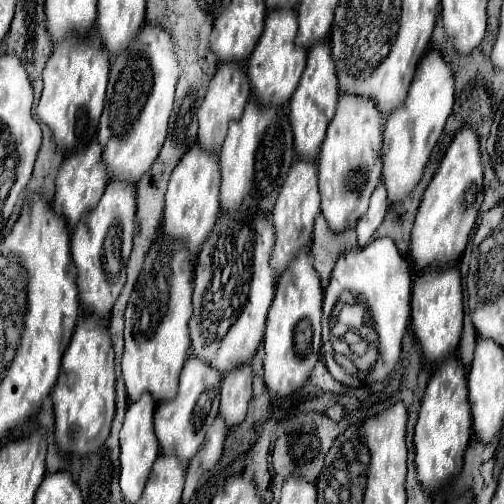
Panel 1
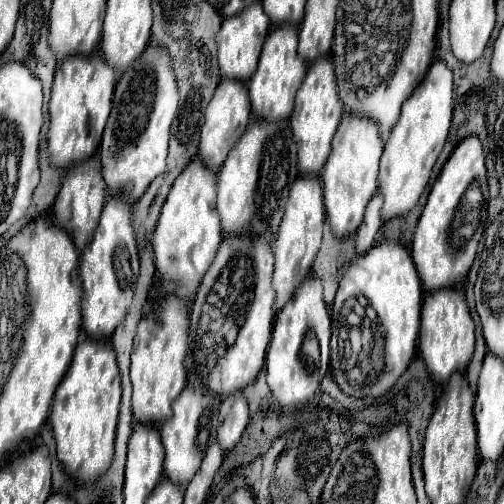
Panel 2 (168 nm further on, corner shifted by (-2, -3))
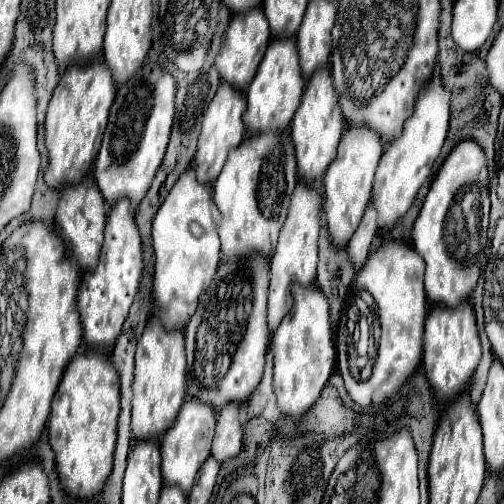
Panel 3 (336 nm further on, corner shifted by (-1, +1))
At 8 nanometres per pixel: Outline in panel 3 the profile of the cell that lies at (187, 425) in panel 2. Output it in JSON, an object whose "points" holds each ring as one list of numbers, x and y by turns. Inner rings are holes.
{"points":[[187,397,181,405,181,411,165,433,161,441,161,457,163,457,163,479,167,485,177,485,183,493,189,493,193,487,193,481,197,477,199,467,211,453,211,439,215,431,215,409,201,403,195,397]]}

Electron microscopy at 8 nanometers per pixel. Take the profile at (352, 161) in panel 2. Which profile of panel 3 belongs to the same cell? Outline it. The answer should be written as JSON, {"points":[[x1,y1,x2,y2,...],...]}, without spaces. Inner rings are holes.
{"points":[[357,123,347,127,337,147,337,155,327,167,323,177,323,189,325,189,323,211,327,215,329,237,337,247,345,247,353,231,359,227,361,215,371,199,371,183,373,183,373,175,381,155,383,155,383,145,379,135,373,129,365,125,357,125]]}

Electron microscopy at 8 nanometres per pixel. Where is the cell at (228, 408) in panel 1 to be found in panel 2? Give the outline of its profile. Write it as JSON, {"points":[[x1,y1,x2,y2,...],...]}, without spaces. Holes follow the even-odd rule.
{"points":[[234,393,226,397,218,411,218,443,224,453,228,453,242,437,246,425,248,425,248,401,242,393]]}

